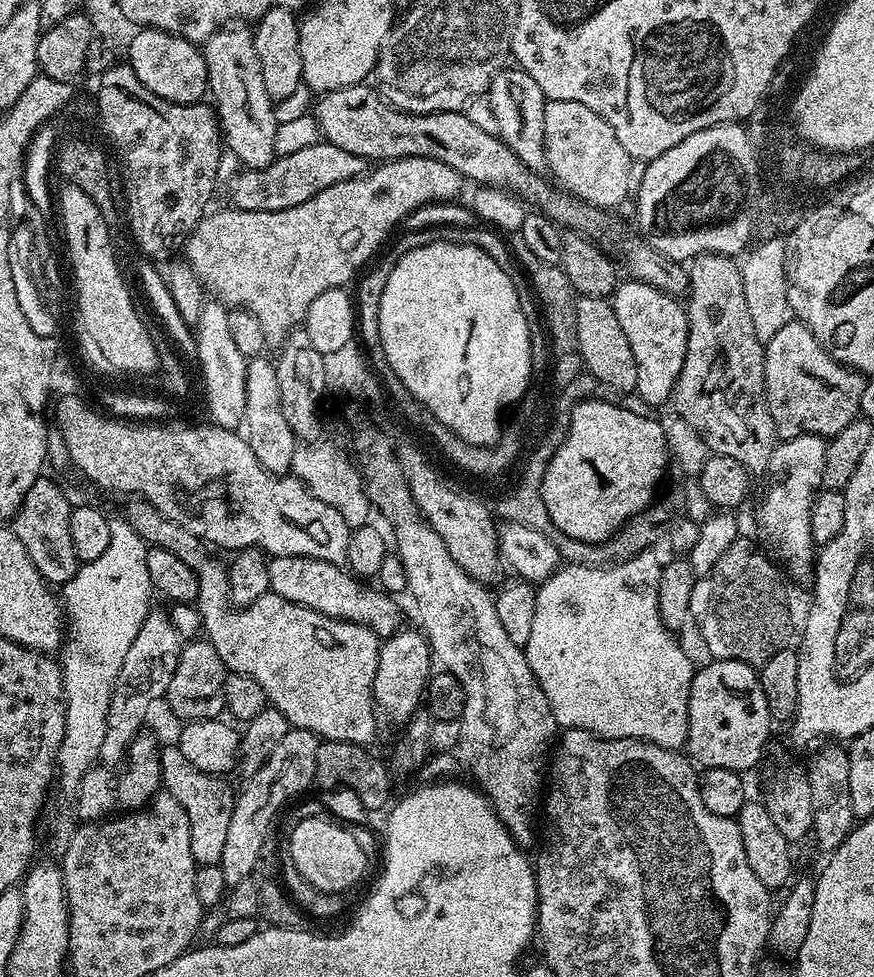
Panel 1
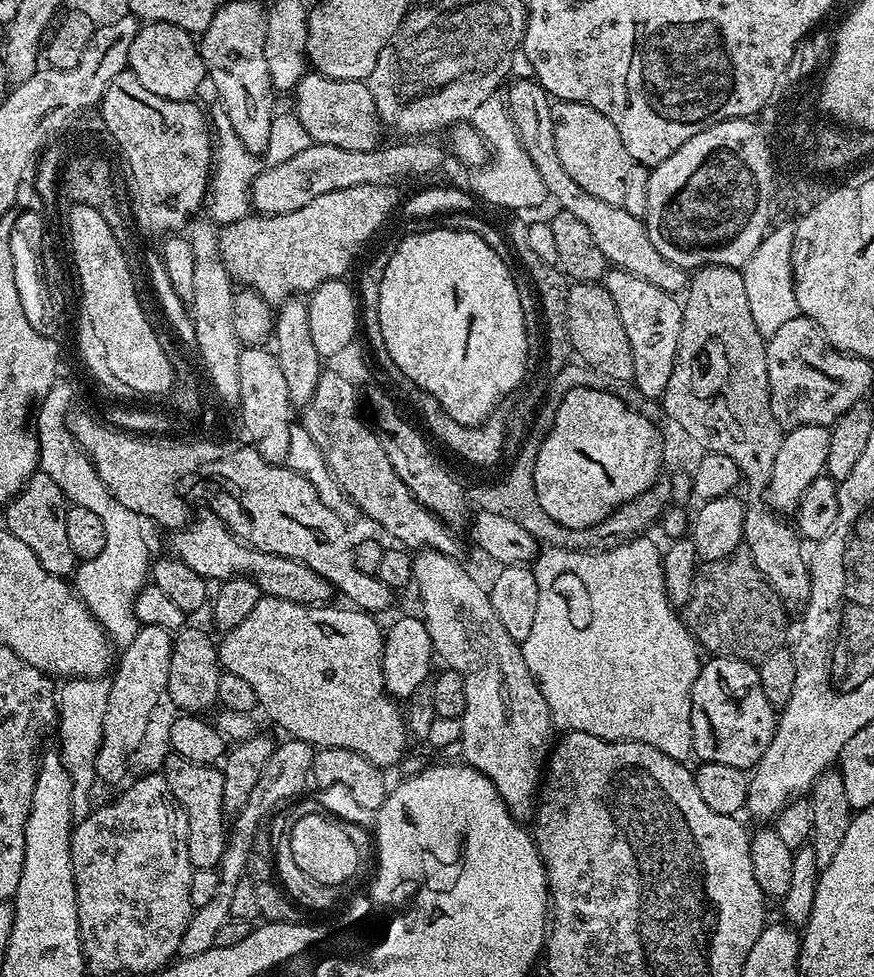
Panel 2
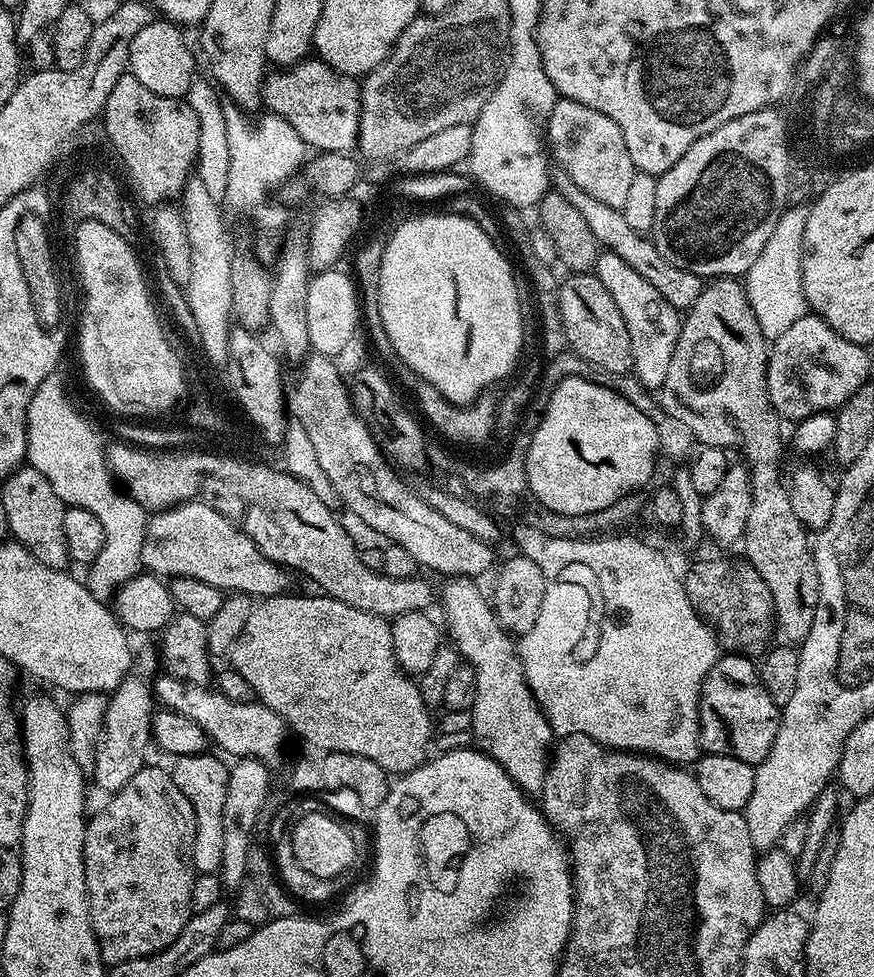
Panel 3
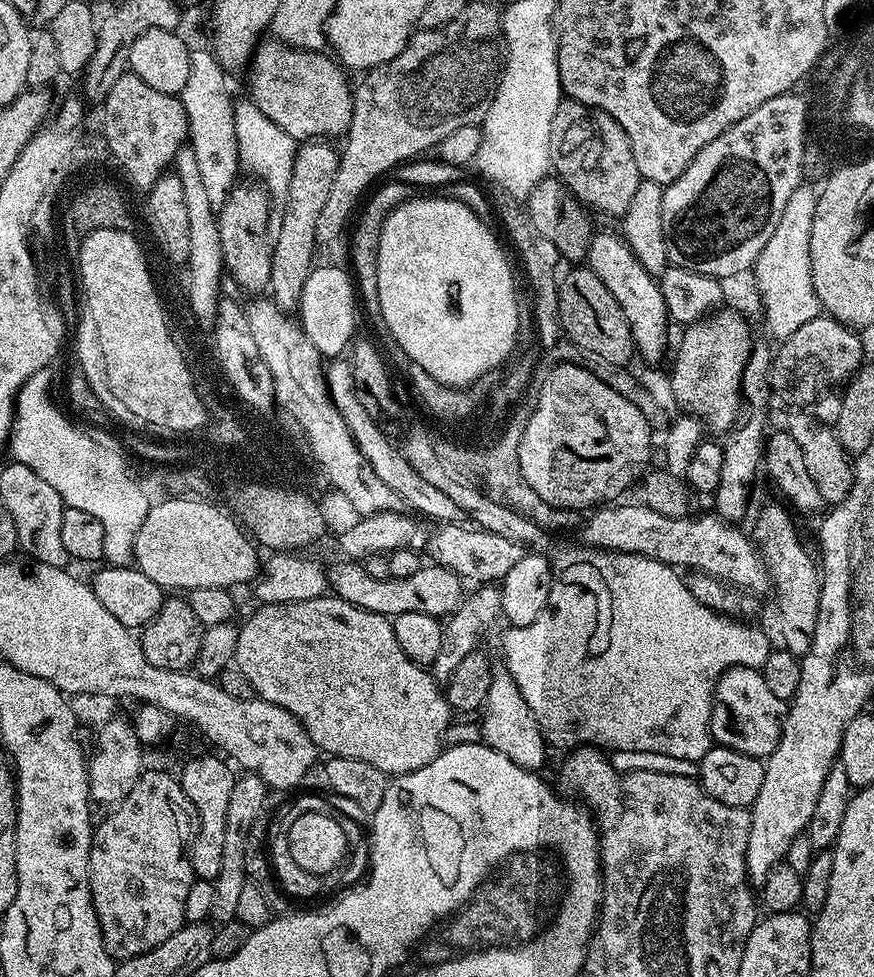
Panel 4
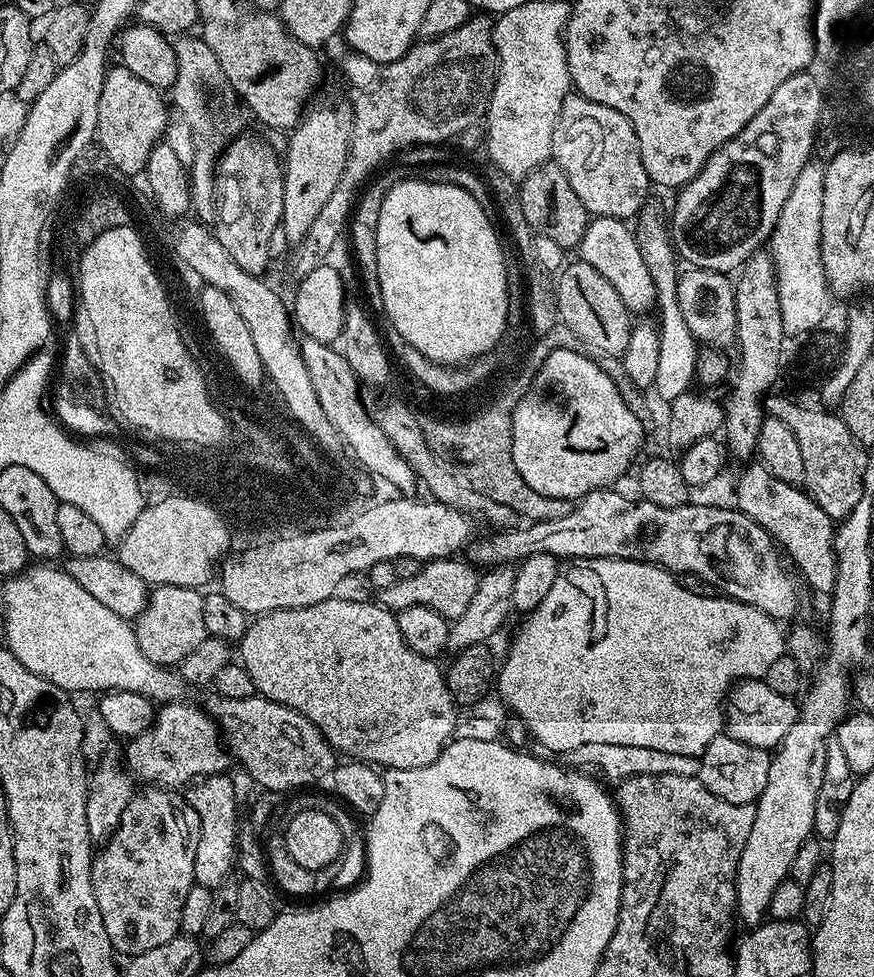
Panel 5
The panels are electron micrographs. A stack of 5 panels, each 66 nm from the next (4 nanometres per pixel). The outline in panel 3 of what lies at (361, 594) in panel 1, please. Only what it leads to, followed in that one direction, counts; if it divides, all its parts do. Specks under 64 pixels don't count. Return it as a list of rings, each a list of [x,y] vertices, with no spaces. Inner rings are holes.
[[[199,498],[157,511],[149,519],[142,542],[142,565],[154,576],[198,578],[198,582],[210,582],[210,586],[225,594],[267,598],[283,596],[289,591],[289,569],[266,558],[242,529],[235,528],[218,510]]]

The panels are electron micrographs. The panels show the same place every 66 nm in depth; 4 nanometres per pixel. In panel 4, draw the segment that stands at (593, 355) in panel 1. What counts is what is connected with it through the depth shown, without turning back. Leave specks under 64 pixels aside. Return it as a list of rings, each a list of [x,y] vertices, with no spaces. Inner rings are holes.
[[[572,266],[568,273],[561,279],[558,284],[560,293],[560,327],[563,335],[567,339],[578,346],[582,346],[585,350],[590,350],[594,357],[602,358],[604,363],[614,366],[628,366],[634,360],[634,345],[632,335],[630,334],[630,326],[626,322],[626,314],[622,314],[622,306],[618,306],[618,302],[614,302],[614,294],[610,294],[610,290],[606,290],[606,286],[602,286],[602,282],[598,279],[598,274],[594,274],[587,266]]]

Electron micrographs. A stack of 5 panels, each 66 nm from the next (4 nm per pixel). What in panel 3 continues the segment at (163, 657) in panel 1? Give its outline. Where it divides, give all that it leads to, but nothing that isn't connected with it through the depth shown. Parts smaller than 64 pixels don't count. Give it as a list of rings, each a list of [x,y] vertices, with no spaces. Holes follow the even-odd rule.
[[[155,647],[144,648],[135,653],[131,674],[107,697],[108,705],[104,711],[104,732],[100,735],[100,745],[96,747],[94,774],[91,779],[104,794],[122,790],[138,770],[145,767],[144,755],[150,748],[152,717],[154,715],[153,677],[158,672],[158,652]]]

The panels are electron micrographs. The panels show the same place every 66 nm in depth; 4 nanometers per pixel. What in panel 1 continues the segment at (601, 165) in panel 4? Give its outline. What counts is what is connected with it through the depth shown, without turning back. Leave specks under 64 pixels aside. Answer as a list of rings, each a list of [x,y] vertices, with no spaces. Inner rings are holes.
[[[548,100],[544,141],[546,142],[548,172],[566,192],[576,199],[603,210],[618,207],[627,196],[629,199],[629,167],[632,157],[626,154],[626,150],[622,150],[622,142],[618,142],[614,130],[610,130],[607,122],[598,114],[594,114],[594,110],[590,110],[590,106],[582,106],[582,102]]]

